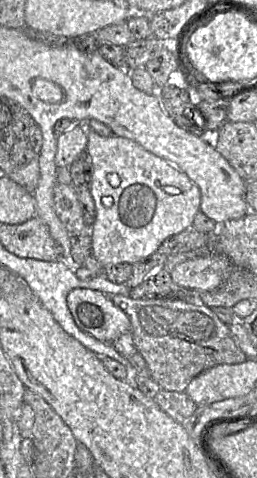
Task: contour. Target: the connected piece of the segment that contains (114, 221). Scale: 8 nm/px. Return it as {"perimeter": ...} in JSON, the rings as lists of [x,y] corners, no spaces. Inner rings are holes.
{"perimeter":[[[88,130],[87,135],[86,151],[93,166],[90,192],[96,208],[90,234],[93,255],[104,269],[121,263],[138,263],[158,251],[168,238],[192,228],[194,217],[200,210],[201,192],[187,174],[128,138],[103,137],[93,130]]]}

